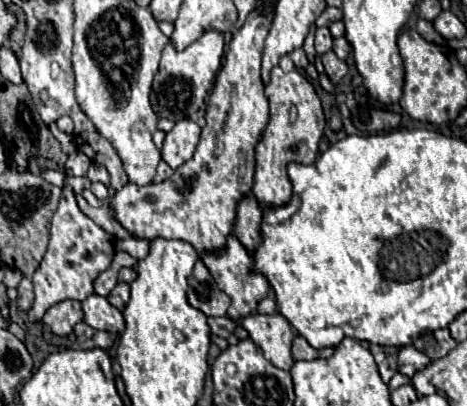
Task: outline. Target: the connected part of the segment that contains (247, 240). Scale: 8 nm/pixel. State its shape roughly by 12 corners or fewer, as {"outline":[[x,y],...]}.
{"outline":[[253,195],[239,201],[233,235],[249,253],[261,241],[263,207]]}

